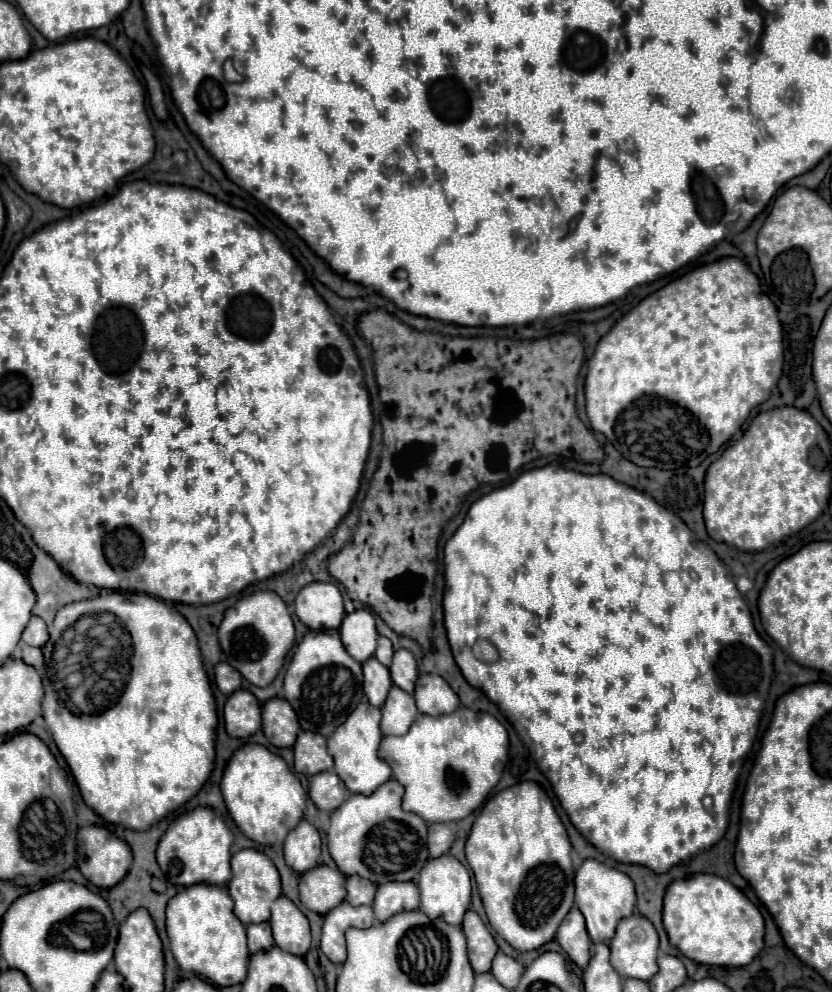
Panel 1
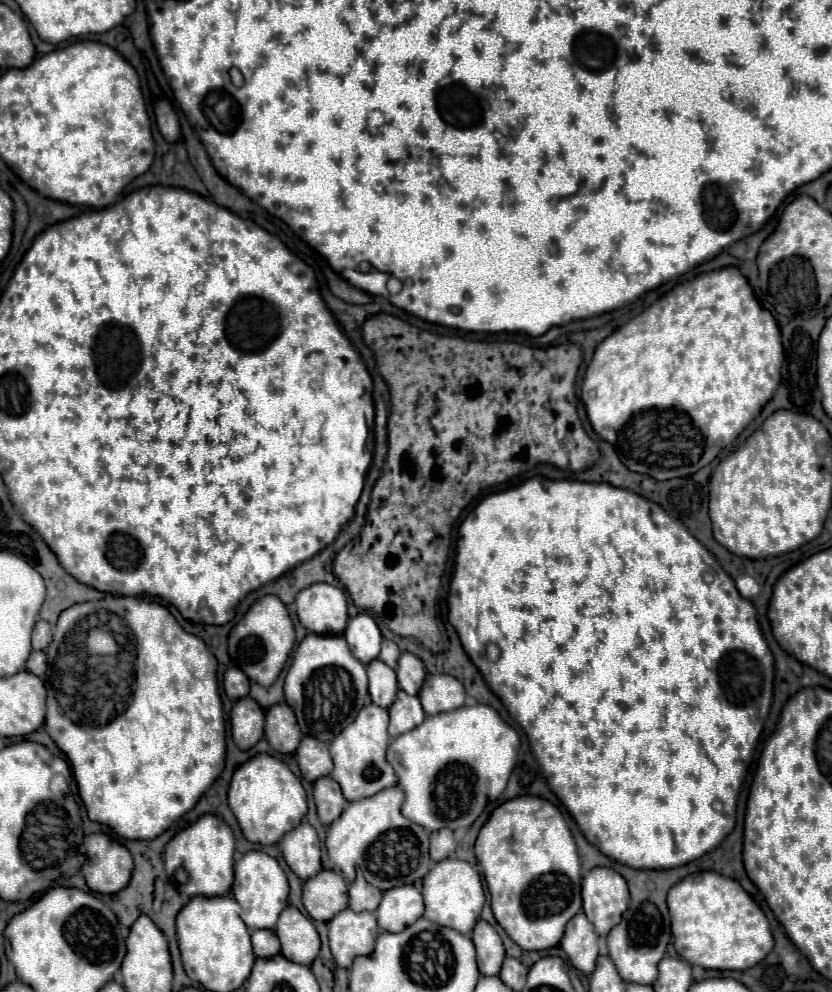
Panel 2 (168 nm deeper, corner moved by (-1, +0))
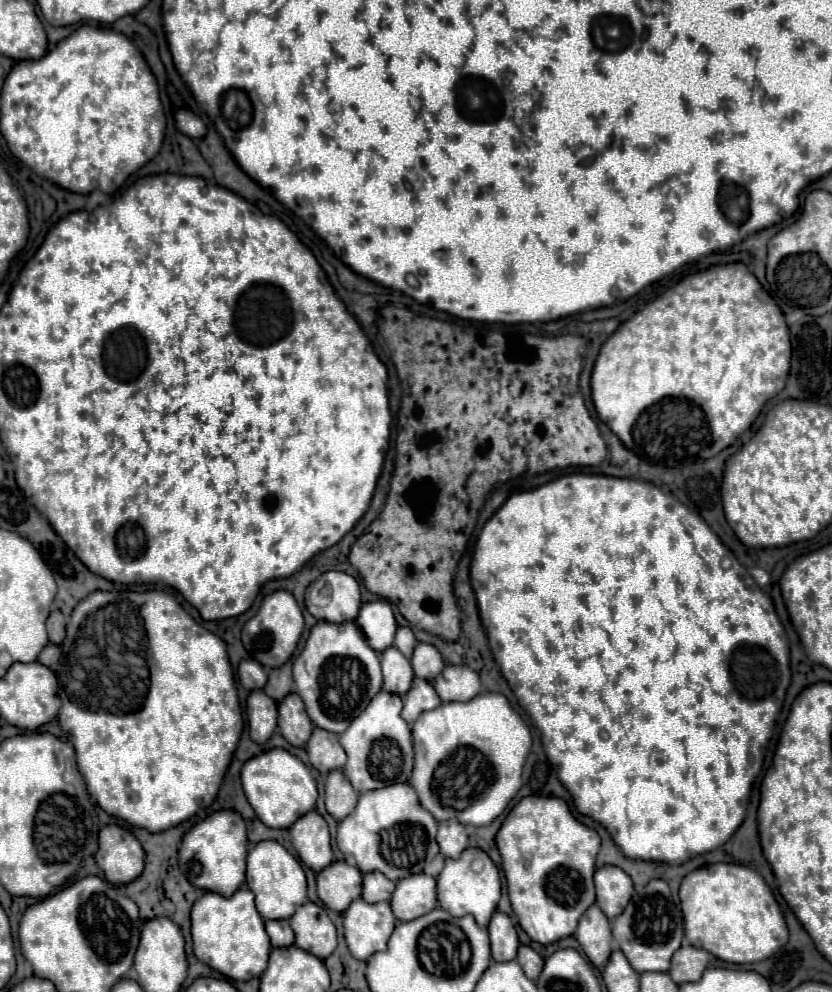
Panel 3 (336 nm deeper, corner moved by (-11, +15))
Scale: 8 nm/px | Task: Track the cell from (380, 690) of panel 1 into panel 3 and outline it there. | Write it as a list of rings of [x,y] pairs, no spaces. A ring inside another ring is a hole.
[[[390,647],[380,653],[380,663],[384,675],[384,689],[390,693],[404,695],[414,679],[410,661],[396,647]]]

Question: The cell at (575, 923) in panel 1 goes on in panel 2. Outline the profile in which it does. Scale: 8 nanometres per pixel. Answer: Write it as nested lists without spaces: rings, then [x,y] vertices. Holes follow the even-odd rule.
[[[578,912],[566,926],[566,934],[560,942],[562,950],[568,954],[574,968],[578,968],[582,974],[590,976],[596,968],[598,958],[598,936],[584,916],[584,912]]]

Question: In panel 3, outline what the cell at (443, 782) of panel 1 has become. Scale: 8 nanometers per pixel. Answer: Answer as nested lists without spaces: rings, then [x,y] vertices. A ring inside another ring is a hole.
[[[502,693],[476,695],[470,701],[450,701],[442,703],[430,713],[422,713],[412,725],[414,741],[414,769],[410,775],[410,785],[418,793],[420,805],[436,817],[436,821],[458,819],[464,825],[488,825],[494,821],[508,805],[508,801],[518,793],[522,781],[522,767],[528,757],[532,735],[522,717],[510,707]]]

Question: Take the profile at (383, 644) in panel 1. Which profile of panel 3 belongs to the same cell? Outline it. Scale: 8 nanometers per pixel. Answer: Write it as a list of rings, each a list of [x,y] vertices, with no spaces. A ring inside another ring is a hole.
[[[398,627],[396,639],[394,639],[394,647],[396,647],[398,651],[402,651],[404,657],[412,657],[414,645],[416,645],[416,637],[414,637],[412,629],[410,629],[410,627]]]

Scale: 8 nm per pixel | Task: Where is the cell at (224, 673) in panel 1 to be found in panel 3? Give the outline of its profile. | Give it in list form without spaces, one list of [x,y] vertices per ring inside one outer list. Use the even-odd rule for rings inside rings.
[[[242,659],[240,665],[238,665],[238,677],[240,677],[240,683],[248,689],[248,691],[254,691],[254,689],[262,689],[266,685],[266,671],[264,667],[254,661],[254,659]]]

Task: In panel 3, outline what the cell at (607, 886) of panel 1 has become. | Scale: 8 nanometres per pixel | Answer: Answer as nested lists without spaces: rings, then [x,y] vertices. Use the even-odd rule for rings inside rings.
[[[604,865],[594,873],[596,883],[596,903],[606,913],[608,919],[618,917],[634,895],[634,885],[628,873],[620,867]]]

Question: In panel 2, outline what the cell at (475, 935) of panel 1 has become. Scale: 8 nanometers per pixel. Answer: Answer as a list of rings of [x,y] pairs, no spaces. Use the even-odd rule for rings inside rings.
[[[478,920],[472,932],[472,940],[478,952],[480,974],[484,976],[500,974],[500,968],[504,962],[504,946],[498,932],[486,920]]]

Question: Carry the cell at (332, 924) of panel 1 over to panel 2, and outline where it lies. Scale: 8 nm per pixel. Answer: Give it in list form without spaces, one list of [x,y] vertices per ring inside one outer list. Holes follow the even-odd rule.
[[[346,908],[328,922],[332,956],[340,968],[350,968],[356,956],[372,956],[376,936],[374,912],[352,912]]]

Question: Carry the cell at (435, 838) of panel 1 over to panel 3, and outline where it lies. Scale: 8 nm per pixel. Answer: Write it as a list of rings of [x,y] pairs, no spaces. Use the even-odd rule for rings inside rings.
[[[442,821],[436,837],[442,857],[458,857],[468,847],[468,833],[460,821]]]

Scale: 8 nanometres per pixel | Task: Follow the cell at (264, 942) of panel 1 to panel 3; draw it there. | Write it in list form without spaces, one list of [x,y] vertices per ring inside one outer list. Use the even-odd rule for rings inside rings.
[[[266,921],[266,933],[272,941],[272,947],[294,945],[294,933],[292,933],[288,921]]]

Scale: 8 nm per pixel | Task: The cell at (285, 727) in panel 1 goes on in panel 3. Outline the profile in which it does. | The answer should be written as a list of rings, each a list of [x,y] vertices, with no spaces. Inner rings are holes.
[[[296,693],[286,695],[284,701],[278,703],[278,713],[278,727],[284,739],[294,747],[304,747],[314,727],[310,723],[310,717],[306,715],[302,699]]]

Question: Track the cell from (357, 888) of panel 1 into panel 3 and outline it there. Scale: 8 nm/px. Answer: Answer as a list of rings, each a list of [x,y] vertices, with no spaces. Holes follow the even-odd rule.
[[[372,871],[364,875],[362,881],[362,897],[368,903],[380,903],[380,901],[388,901],[394,893],[394,881],[390,881],[384,873],[380,871]]]

